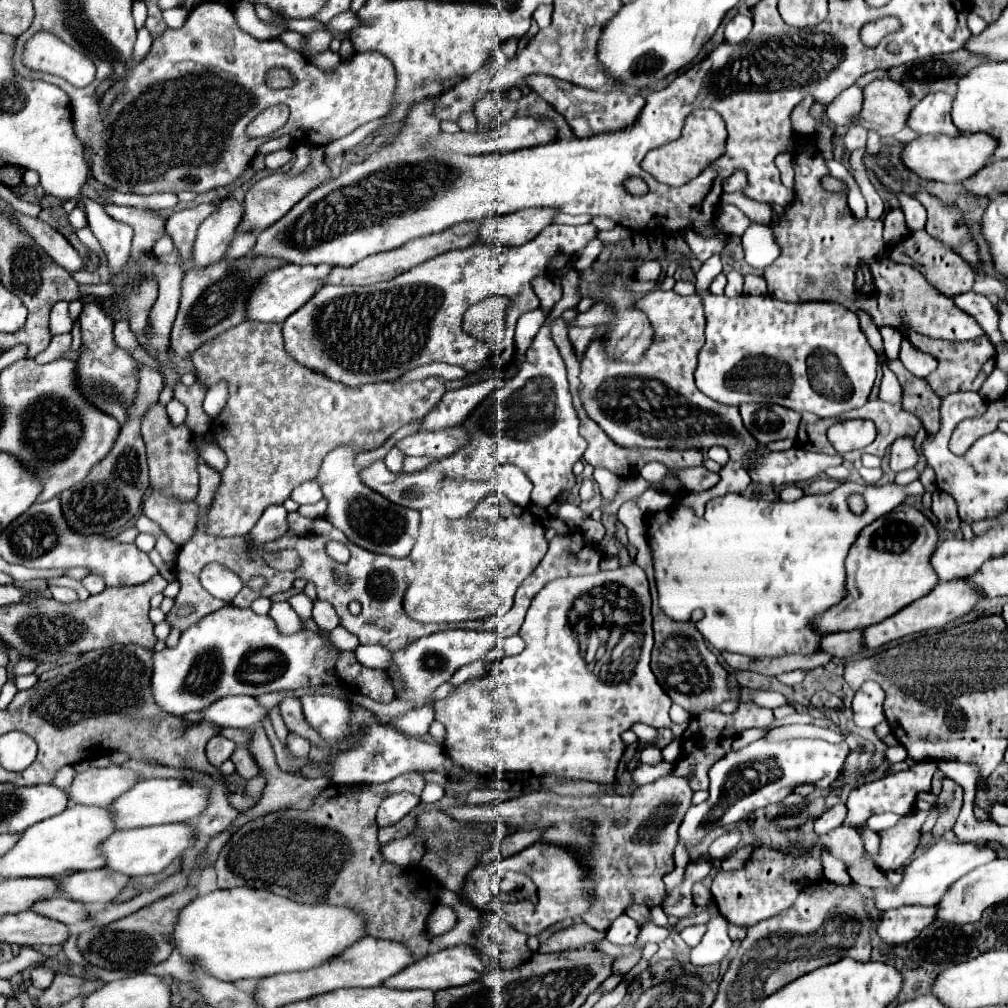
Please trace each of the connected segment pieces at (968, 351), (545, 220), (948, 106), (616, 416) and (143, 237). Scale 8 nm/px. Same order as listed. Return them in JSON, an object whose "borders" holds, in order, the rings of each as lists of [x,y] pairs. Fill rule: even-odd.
{"borders":[[[[914,330],[906,332],[906,338],[910,340],[910,344],[922,352],[932,354],[940,366],[936,374],[930,374],[926,380],[932,386],[932,390],[942,398],[946,394],[958,392],[958,390],[974,390],[978,392],[980,386],[984,384],[984,380],[990,376],[990,372],[996,366],[996,350],[992,346],[992,342],[988,338],[978,338],[978,340],[970,340],[970,342],[948,342],[948,340],[932,340],[924,334],[918,334]]],[[[532,208],[518,210],[512,214],[492,216],[480,226],[482,242],[500,242],[508,246],[520,246],[532,238],[536,238],[546,226],[554,222],[560,212],[554,208]]],[[[946,92],[928,94],[924,100],[920,100],[908,118],[908,128],[912,128],[916,134],[948,134],[958,136],[958,128],[954,126],[950,118],[954,96]]],[[[654,290],[654,292],[648,292],[648,294],[644,294],[642,298],[638,298],[636,302],[634,302],[636,306],[636,310],[640,310],[640,312],[644,312],[646,316],[648,316],[648,320],[650,320],[650,324],[652,324],[652,328],[654,328],[654,336],[652,336],[652,344],[650,344],[650,348],[646,350],[646,354],[644,354],[644,358],[638,362],[638,364],[628,364],[628,362],[622,362],[622,360],[612,360],[612,358],[608,358],[606,354],[604,354],[604,338],[600,336],[600,338],[596,338],[596,340],[592,340],[590,342],[590,346],[588,346],[588,350],[586,350],[586,354],[584,354],[584,358],[582,358],[582,372],[580,372],[580,400],[584,402],[584,410],[586,410],[586,414],[606,432],[606,436],[610,438],[610,440],[614,440],[616,444],[620,444],[620,446],[630,446],[630,448],[680,448],[680,450],[686,450],[686,448],[710,448],[710,446],[714,446],[714,444],[718,444],[718,446],[724,446],[728,452],[730,452],[730,460],[728,460],[728,464],[720,470],[720,484],[716,484],[713,488],[708,491],[699,492],[699,493],[689,493],[683,500],[682,504],[691,504],[695,514],[699,517],[702,517],[705,513],[705,504],[712,498],[722,496],[722,494],[728,494],[728,492],[738,492],[738,494],[742,494],[748,486],[750,486],[750,476],[746,474],[746,470],[742,468],[742,454],[746,454],[748,450],[758,450],[760,448],[760,444],[752,438],[752,434],[748,434],[748,430],[744,430],[744,424],[740,422],[740,414],[738,414],[738,408],[736,406],[724,406],[724,404],[718,404],[718,402],[714,402],[714,400],[710,400],[706,394],[702,394],[698,388],[696,388],[696,384],[694,384],[694,374],[692,374],[692,370],[696,370],[696,366],[698,366],[698,352],[700,352],[700,348],[704,346],[704,326],[706,326],[706,318],[704,318],[704,308],[702,308],[702,300],[700,300],[700,296],[678,296],[674,290],[668,290],[668,292],[662,292],[662,290]]],[[[104,204],[104,212],[128,226],[134,228],[132,238],[132,260],[138,262],[140,254],[150,254],[154,244],[162,238],[166,220],[150,208],[136,208],[136,206],[116,206],[116,204]]]]}

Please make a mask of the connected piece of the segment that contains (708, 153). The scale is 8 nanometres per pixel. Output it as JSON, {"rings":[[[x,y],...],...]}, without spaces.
{"rings":[[[700,108],[692,110],[692,114],[688,114],[688,118],[684,122],[682,136],[678,140],[674,140],[674,144],[666,144],[666,146],[650,150],[642,160],[642,168],[646,172],[650,172],[658,182],[666,182],[670,186],[680,186],[680,184],[688,182],[690,178],[696,178],[702,170],[712,166],[724,154],[726,136],[728,136],[726,124],[718,112],[700,110]]]}

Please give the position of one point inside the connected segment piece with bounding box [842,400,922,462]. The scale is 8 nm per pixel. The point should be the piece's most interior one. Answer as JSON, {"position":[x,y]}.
{"position":[892,422]}

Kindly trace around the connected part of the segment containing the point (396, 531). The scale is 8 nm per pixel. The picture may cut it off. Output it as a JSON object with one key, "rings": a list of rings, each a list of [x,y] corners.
{"rings":[[[340,446],[334,448],[322,462],[322,468],[316,476],[324,498],[328,500],[328,508],[324,518],[332,522],[336,528],[340,528],[354,544],[360,548],[380,552],[380,554],[392,554],[392,556],[408,556],[416,538],[418,538],[418,524],[420,524],[420,512],[410,508],[400,508],[392,502],[388,502],[380,494],[362,494],[362,480],[360,480],[360,466],[356,464],[356,456],[360,450],[354,446]]]}

